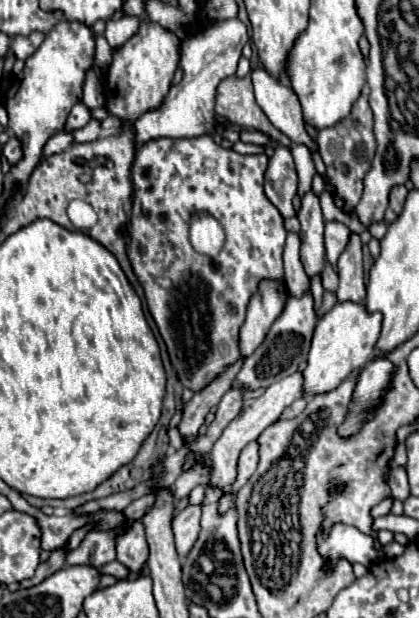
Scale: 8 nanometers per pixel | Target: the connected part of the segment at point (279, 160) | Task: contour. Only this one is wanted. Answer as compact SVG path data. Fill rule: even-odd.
M278 146L274 150L274 156L270 158L264 192L268 200L276 206L276 210L282 214L282 218L296 216L292 198L298 192L298 174L296 174L292 154L286 146Z

